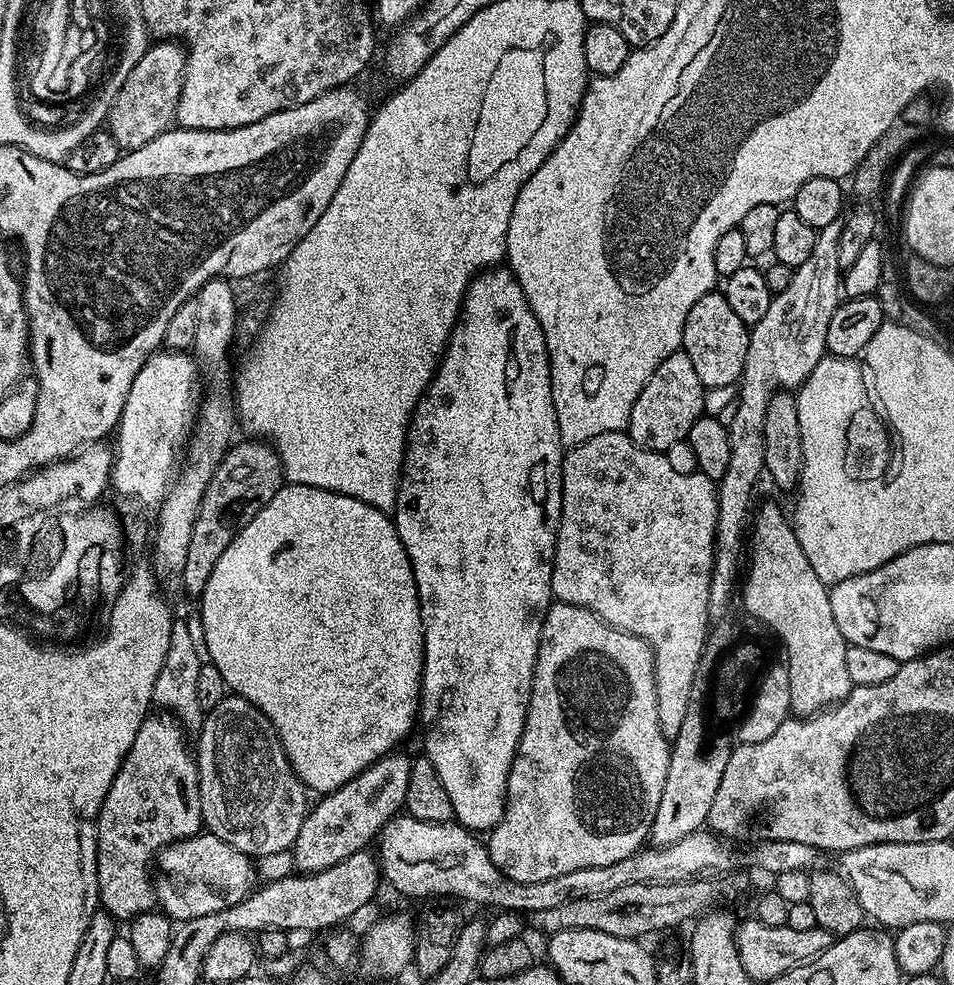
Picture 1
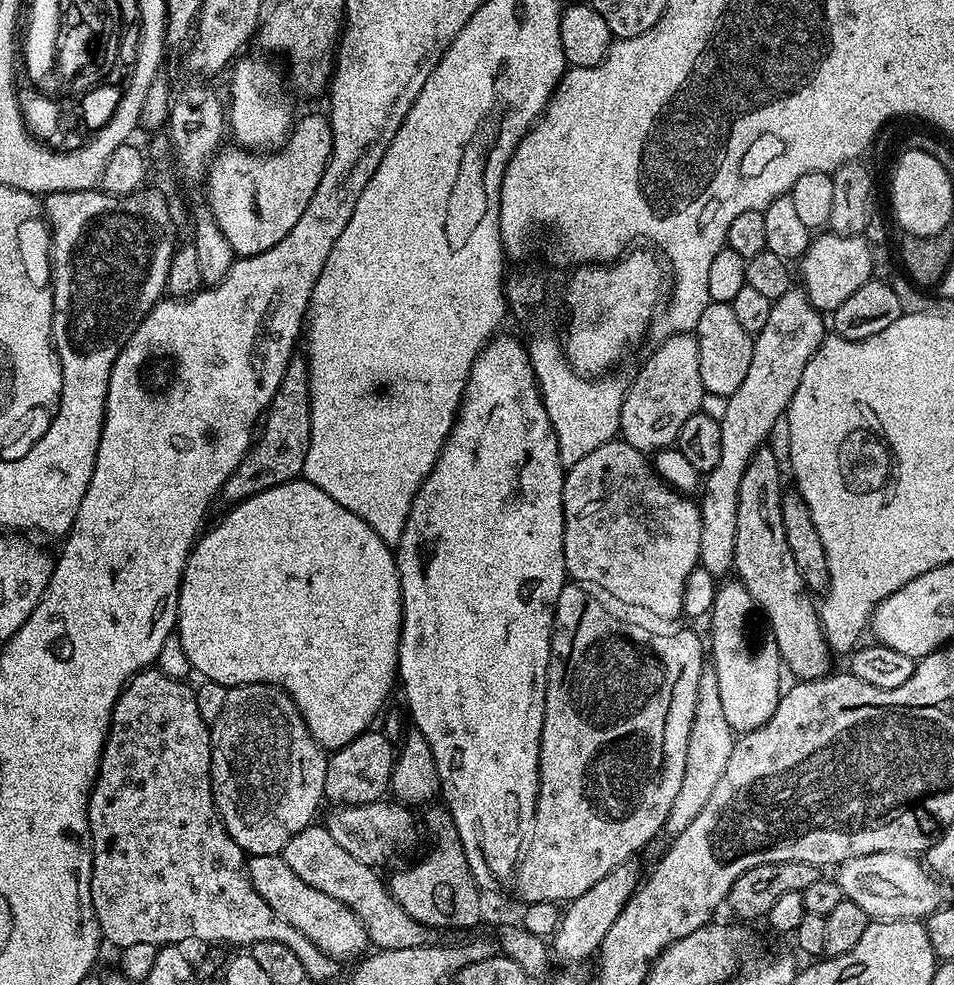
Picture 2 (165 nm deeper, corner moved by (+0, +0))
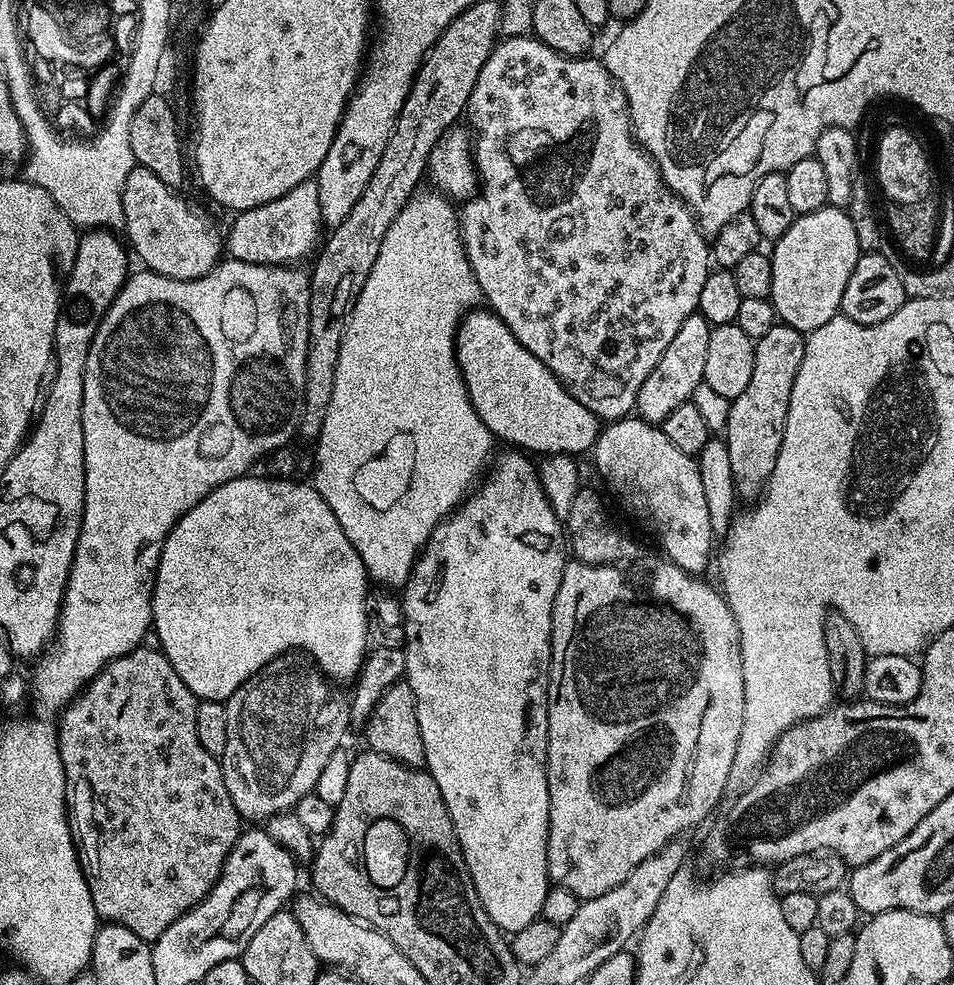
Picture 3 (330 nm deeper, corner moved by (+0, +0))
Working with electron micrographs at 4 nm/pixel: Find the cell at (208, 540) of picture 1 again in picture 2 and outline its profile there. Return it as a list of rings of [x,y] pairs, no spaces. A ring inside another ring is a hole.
[[[296,354],[288,361],[286,374],[282,374],[282,382],[274,394],[270,411],[263,417],[262,431],[255,437],[240,465],[226,478],[222,489],[223,499],[228,499],[229,505],[238,504],[256,492],[264,492],[297,479],[304,471],[311,437],[308,362],[303,355]]]

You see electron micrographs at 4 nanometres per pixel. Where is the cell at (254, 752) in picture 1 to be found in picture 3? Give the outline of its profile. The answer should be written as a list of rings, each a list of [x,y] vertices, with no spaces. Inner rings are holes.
[[[285,654],[274,658],[229,696],[226,710],[226,750],[219,757],[220,769],[230,790],[230,802],[245,820],[267,822],[271,816],[293,811],[304,795],[317,791],[316,783],[340,748],[350,725],[350,704],[332,688],[307,655]]]

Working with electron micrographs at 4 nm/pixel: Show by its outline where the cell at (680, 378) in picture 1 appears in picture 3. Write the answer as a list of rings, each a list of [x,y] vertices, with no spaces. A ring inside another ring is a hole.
[[[702,315],[688,316],[682,322],[678,334],[674,334],[670,346],[666,346],[666,354],[658,358],[658,366],[650,370],[650,378],[642,382],[636,398],[635,415],[648,424],[663,425],[666,418],[670,418],[670,410],[678,410],[678,406],[689,403],[695,388],[704,383],[706,370],[706,349],[710,342],[713,325]]]

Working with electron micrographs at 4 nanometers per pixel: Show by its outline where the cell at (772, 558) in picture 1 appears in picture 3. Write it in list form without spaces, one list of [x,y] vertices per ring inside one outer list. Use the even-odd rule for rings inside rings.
[[[783,322],[776,323],[768,333],[762,334],[762,338],[755,341],[754,370],[750,374],[750,383],[729,406],[726,439],[736,495],[741,501],[759,501],[778,462],[778,450],[782,450],[782,434],[786,430],[790,390],[794,390],[798,366],[802,366],[805,339],[805,333]]]

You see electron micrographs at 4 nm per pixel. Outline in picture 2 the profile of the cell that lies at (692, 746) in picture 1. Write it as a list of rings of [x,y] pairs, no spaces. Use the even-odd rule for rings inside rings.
[[[625,862],[610,870],[610,874],[602,878],[602,882],[594,882],[594,886],[586,890],[586,894],[567,901],[560,917],[560,925],[550,937],[550,948],[555,959],[557,956],[564,964],[576,964],[587,956],[590,958],[599,953],[602,938],[606,938],[606,930],[614,926],[614,918],[622,914],[626,902],[635,894],[641,880],[642,872],[640,876],[640,868],[636,862]]]

